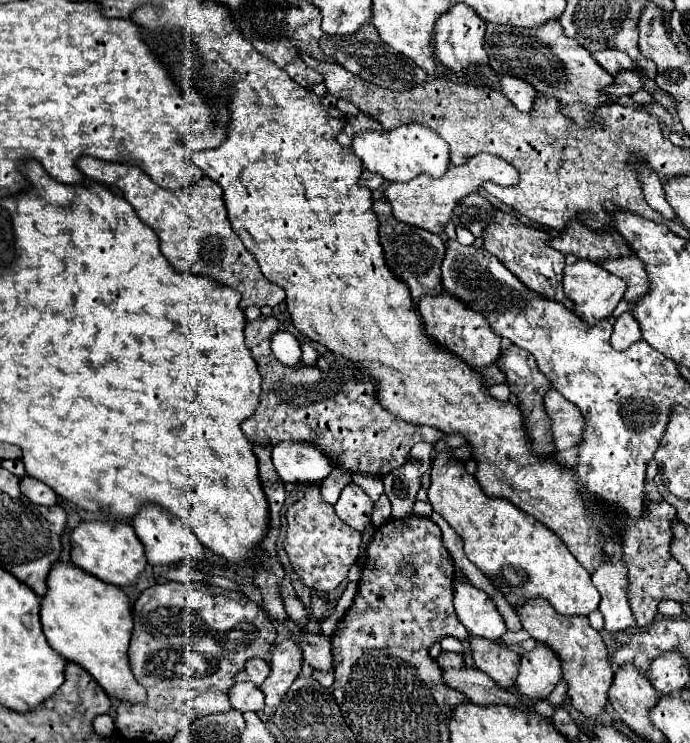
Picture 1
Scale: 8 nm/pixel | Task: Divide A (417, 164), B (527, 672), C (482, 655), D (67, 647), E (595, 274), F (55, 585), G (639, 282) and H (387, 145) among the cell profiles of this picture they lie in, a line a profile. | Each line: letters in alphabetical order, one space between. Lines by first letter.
A H
B
C
D F
E
G

